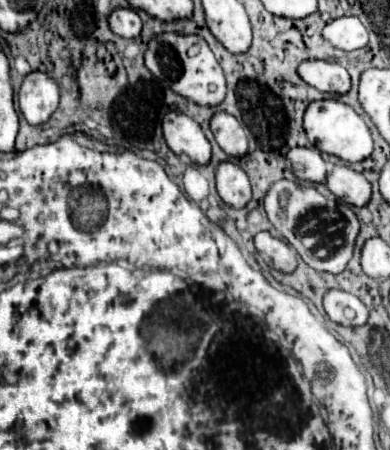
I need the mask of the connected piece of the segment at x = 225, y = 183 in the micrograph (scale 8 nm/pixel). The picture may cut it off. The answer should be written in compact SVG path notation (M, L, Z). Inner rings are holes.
M220 163L216 171L216 189L220 199L234 209L244 207L252 199L248 175L234 163Z

